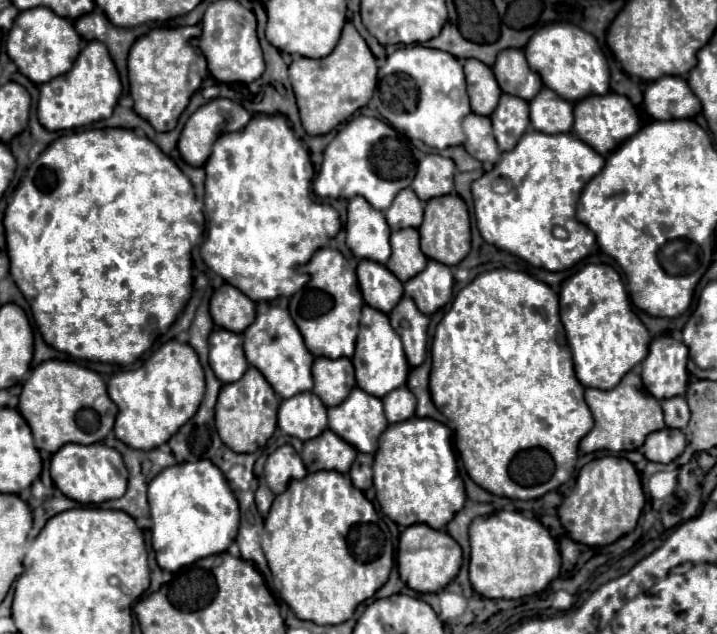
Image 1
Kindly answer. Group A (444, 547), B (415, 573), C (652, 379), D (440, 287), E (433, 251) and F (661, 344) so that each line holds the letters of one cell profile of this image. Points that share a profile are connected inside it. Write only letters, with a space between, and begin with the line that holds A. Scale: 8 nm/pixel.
A B
C F
D
E

